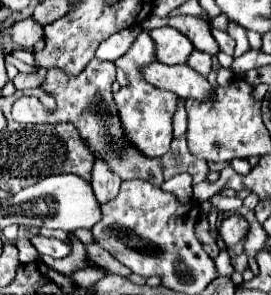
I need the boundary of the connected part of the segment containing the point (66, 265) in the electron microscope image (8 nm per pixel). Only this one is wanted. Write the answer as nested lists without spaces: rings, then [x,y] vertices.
[[[72,232],[68,233],[68,237],[73,245],[70,255],[63,259],[53,259],[49,256],[42,256],[42,262],[44,264],[65,275],[70,275],[71,273],[88,266],[84,245]]]

